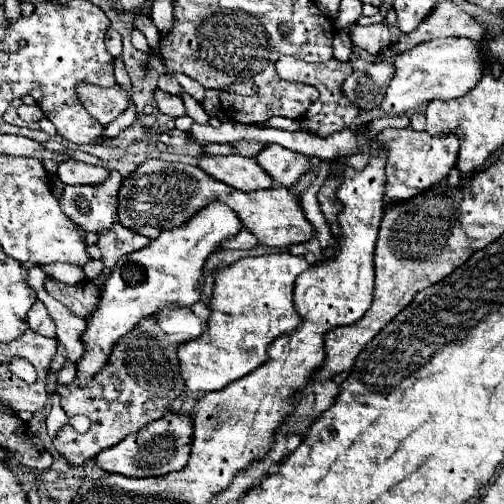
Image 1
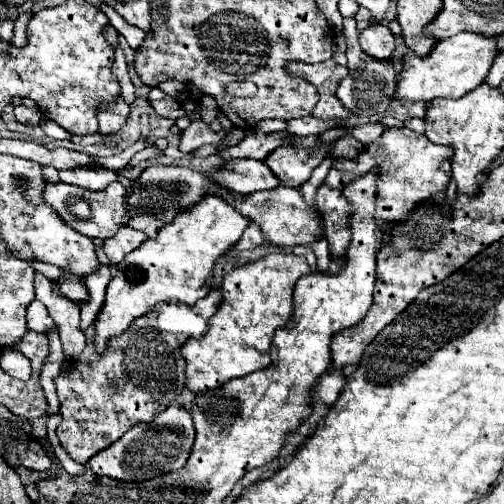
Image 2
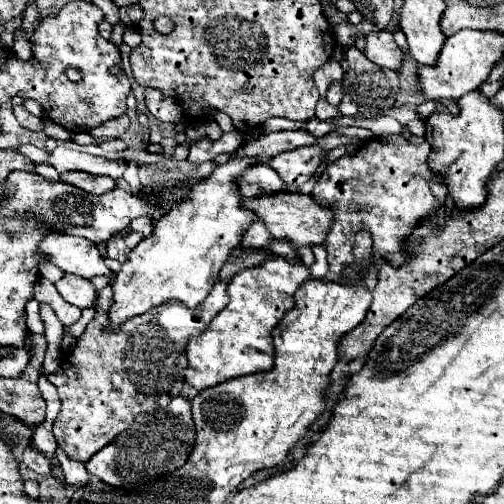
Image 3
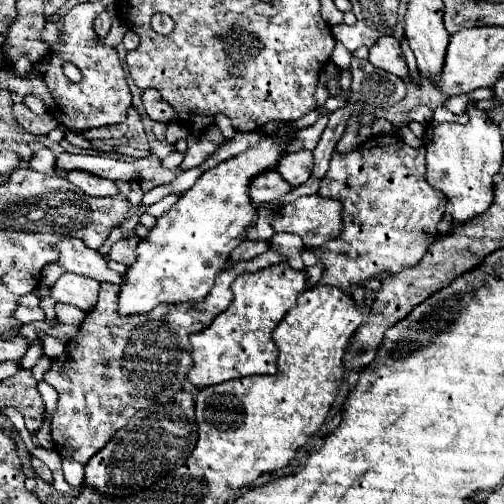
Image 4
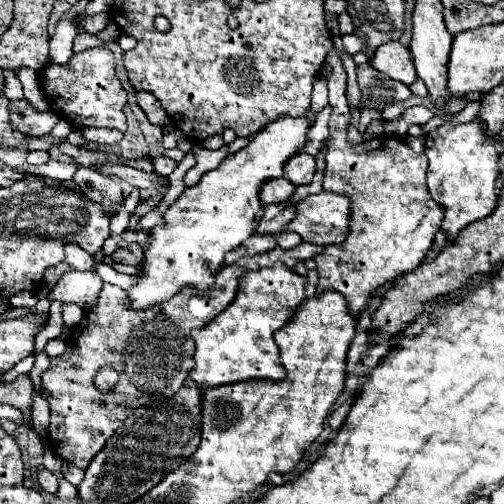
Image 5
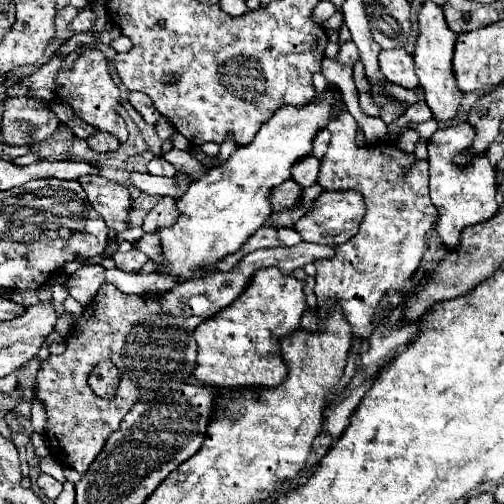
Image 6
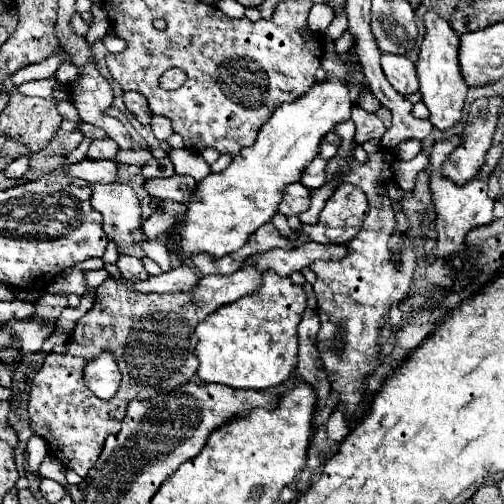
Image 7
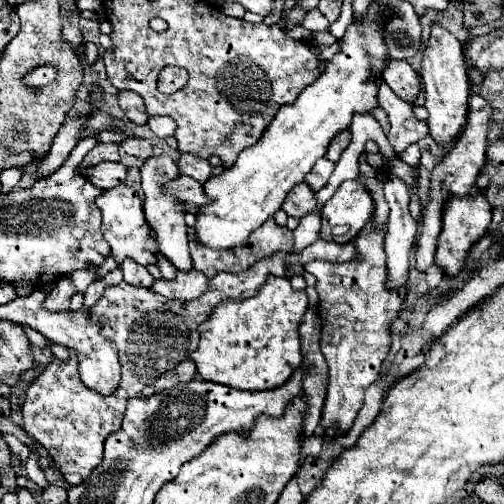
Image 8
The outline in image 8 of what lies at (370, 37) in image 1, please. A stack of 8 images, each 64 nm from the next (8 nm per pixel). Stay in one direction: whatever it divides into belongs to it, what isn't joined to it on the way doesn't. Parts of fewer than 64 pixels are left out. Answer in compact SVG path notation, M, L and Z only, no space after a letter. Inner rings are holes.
M388 60L388 66L384 68L382 74L384 82L400 96L402 100L408 100L410 104L416 102L422 86L420 86L420 76L412 70L412 66L404 60Z

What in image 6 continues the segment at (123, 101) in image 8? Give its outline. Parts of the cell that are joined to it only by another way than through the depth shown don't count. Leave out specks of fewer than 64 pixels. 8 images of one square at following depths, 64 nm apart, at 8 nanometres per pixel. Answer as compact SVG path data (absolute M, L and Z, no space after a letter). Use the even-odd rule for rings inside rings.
M130 92L128 94L128 102L144 118L144 122L148 122L148 124L156 124L158 122L160 114L152 108L152 102L150 102L150 98L144 92Z

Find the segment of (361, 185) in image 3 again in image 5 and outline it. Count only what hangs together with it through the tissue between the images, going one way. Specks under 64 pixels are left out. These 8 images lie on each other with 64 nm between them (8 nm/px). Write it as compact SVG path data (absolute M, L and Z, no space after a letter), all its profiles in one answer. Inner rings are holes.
M336 48L328 52L326 60L332 64L332 76L328 78L332 116L328 122L330 140L322 184L326 192L344 194L352 200L352 226L342 244L326 246L324 252L316 256L316 272L320 278L316 292L340 292L346 298L350 314L358 318L378 288L394 284L402 274L420 266L434 242L434 234L440 230L444 212L440 210L442 206L430 198L426 186L428 158L424 154L416 154L408 144L392 136L378 136L362 144L350 142L347 130L350 106L344 94L346 70Z

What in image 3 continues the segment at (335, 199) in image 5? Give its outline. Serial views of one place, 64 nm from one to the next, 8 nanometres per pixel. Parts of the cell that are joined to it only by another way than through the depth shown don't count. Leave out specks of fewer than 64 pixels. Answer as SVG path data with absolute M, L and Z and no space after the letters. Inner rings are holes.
M282 192L282 194L274 194L274 196L258 196L258 198L244 200L244 202L254 214L258 214L264 220L266 228L270 230L270 234L274 238L290 240L296 246L322 244L328 236L328 228L332 228L332 210L316 204L316 200L312 196Z

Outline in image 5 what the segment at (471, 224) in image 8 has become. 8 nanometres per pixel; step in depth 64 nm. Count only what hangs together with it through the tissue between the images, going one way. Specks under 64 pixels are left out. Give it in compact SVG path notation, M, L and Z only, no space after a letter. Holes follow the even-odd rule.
M476 118L470 124L442 124L434 132L426 136L426 156L430 160L428 166L428 188L432 200L444 208L444 218L440 230L448 236L448 240L456 240L458 232L484 216L490 216L496 208L496 178L498 178L498 154L494 148L494 138L484 134L484 124Z

